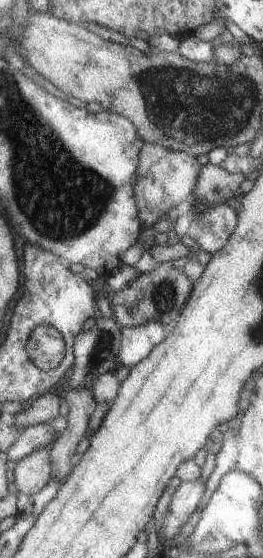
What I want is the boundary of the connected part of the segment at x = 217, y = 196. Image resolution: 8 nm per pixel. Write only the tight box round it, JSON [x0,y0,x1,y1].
[189,162,245,217]

